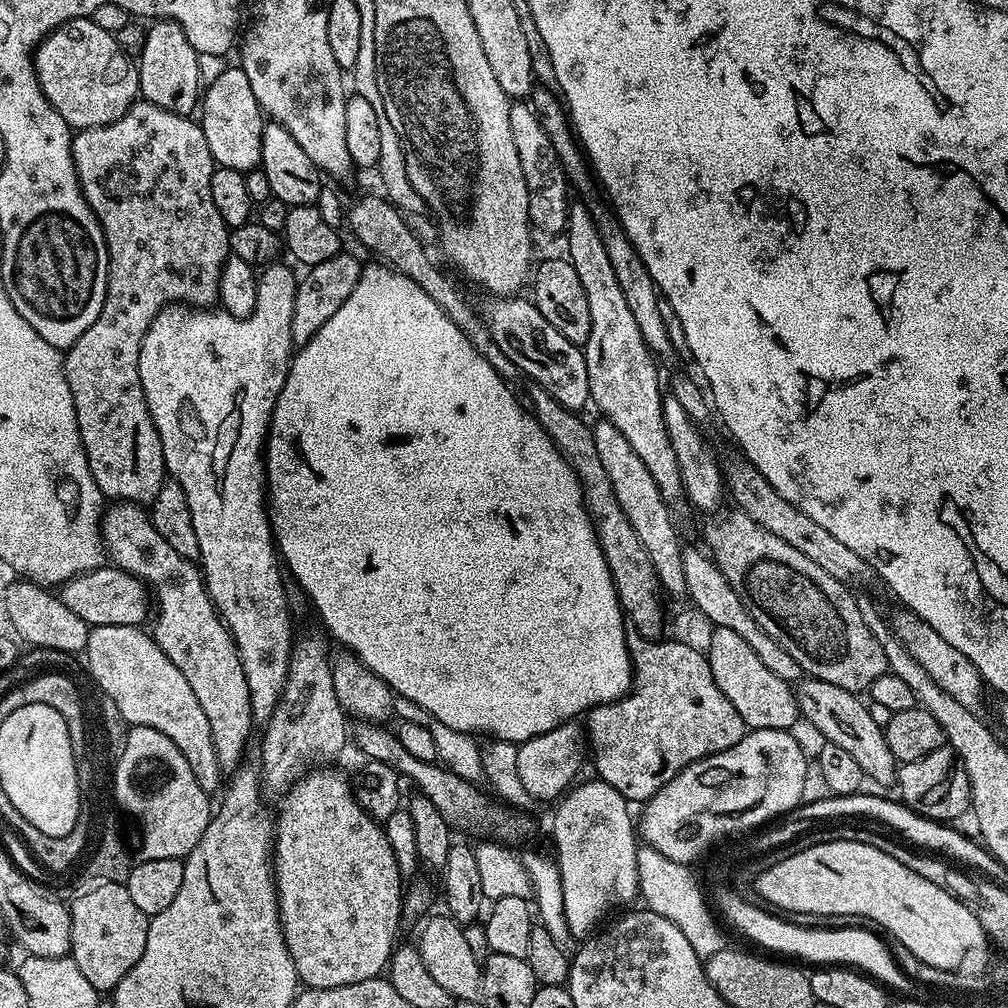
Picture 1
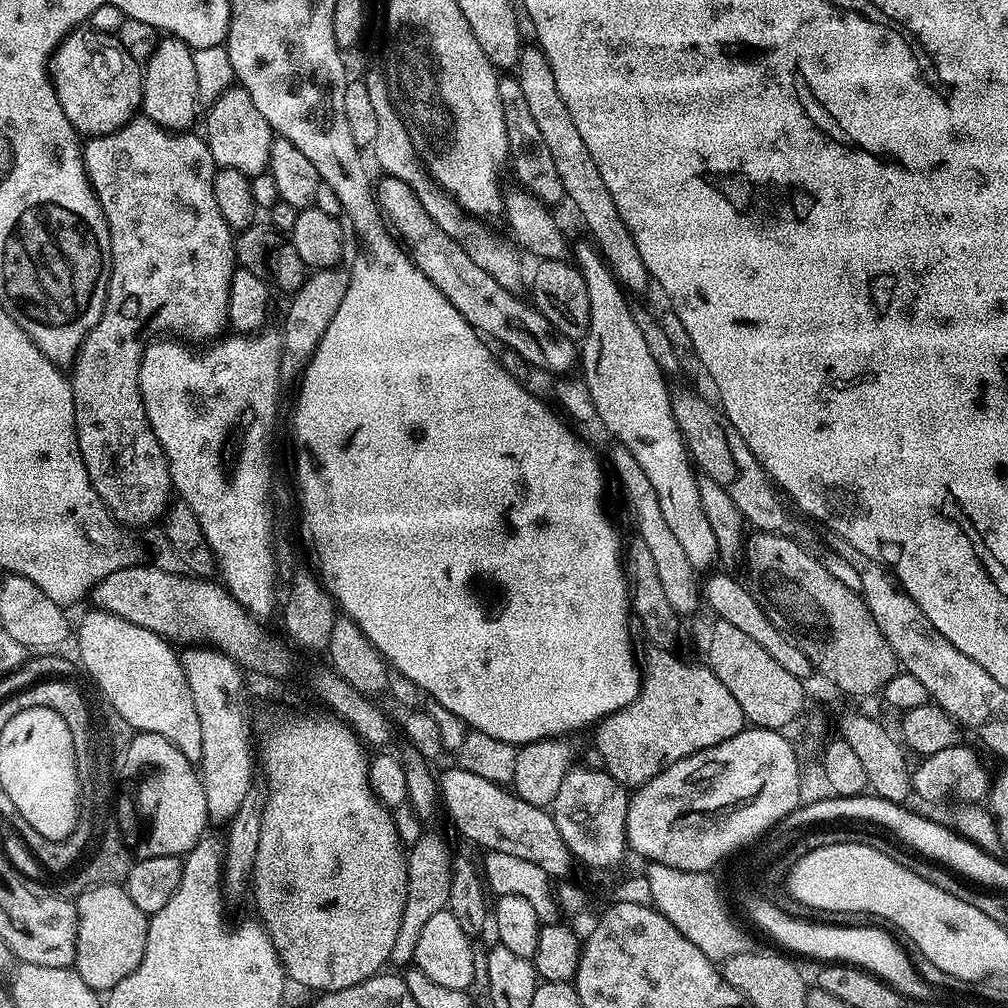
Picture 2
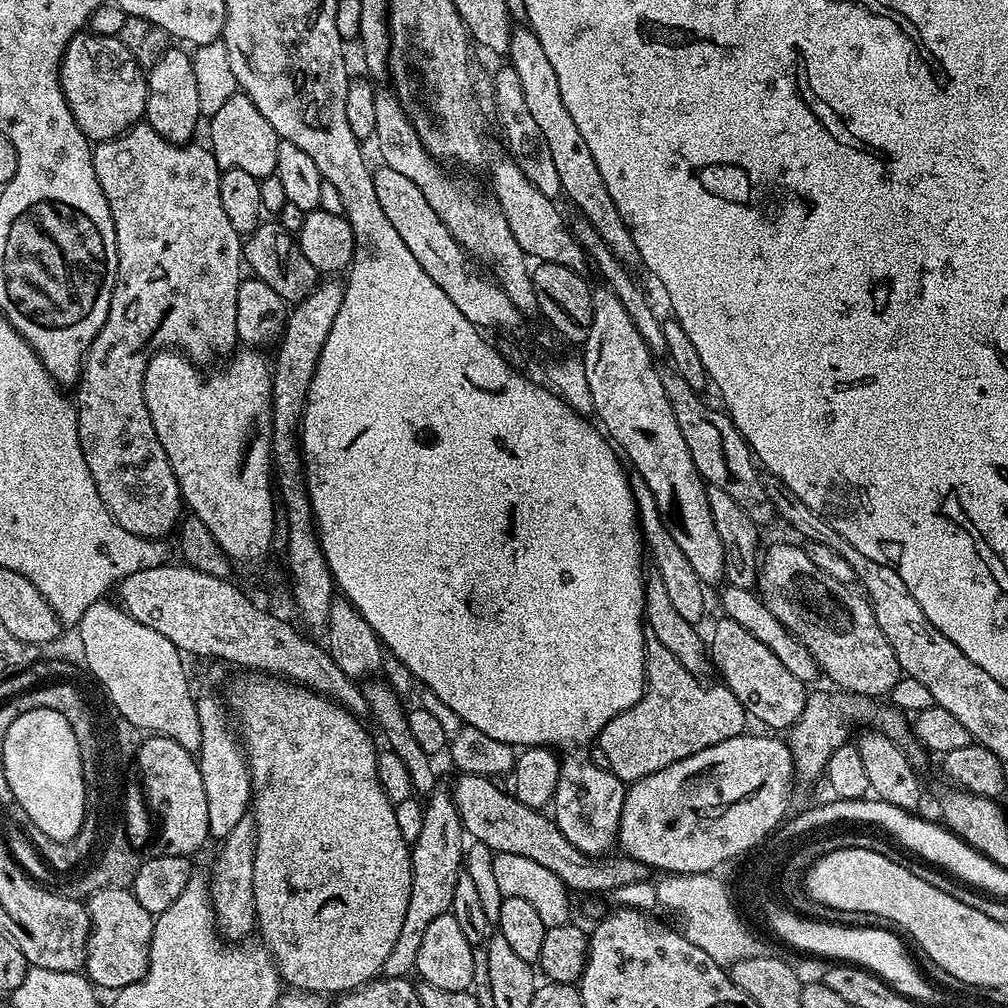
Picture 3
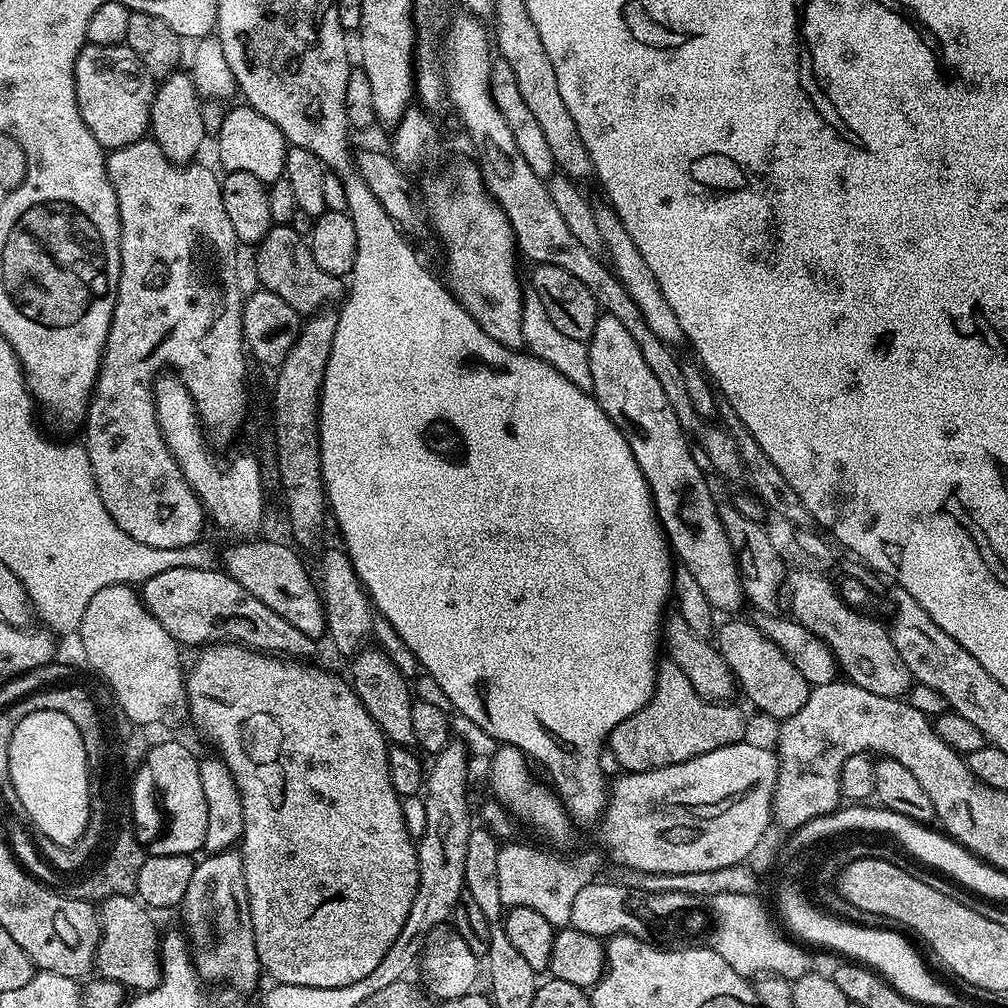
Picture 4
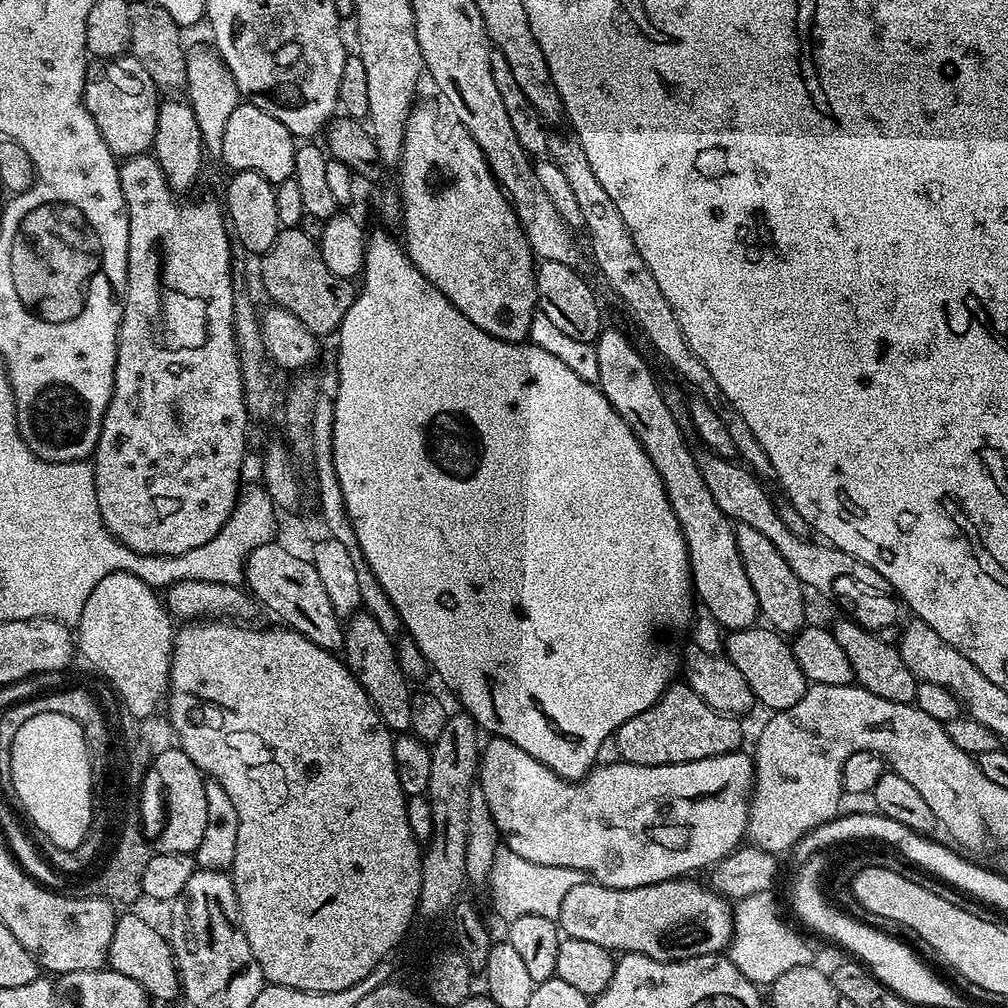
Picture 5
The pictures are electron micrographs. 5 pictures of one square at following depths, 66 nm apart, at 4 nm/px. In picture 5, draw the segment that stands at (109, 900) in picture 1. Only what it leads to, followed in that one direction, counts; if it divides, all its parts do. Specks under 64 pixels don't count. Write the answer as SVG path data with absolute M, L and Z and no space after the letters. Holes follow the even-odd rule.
M121 915L116 921L114 938L110 938L107 967L118 974L126 974L126 978L134 978L144 987L153 1001L177 999L181 991L176 959L172 957L172 945L169 937L164 936L152 924L147 924L140 916Z

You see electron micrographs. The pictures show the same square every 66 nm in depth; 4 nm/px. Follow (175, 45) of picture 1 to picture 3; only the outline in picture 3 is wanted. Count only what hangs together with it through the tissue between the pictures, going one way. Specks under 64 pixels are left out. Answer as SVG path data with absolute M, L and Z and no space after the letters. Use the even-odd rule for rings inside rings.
M170 46L158 58L155 66L147 69L148 97L146 98L146 110L144 111L146 122L162 138L166 138L172 144L187 144L193 139L196 127L202 124L202 115L199 110L197 79L194 78L194 66L192 57L183 47Z

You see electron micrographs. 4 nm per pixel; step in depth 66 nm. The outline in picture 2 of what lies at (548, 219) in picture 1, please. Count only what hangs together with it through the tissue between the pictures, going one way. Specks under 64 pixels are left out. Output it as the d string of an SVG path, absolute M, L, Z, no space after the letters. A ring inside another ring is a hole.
M512 74L500 76L498 94L502 98L502 118L506 118L506 138L508 139L508 154L510 157L510 172L516 175L521 189L530 195L538 197L547 206L554 206L559 200L565 199L562 181L558 179L558 170L554 166L554 158L542 139L542 134L530 114L526 98L522 94L519 79Z

